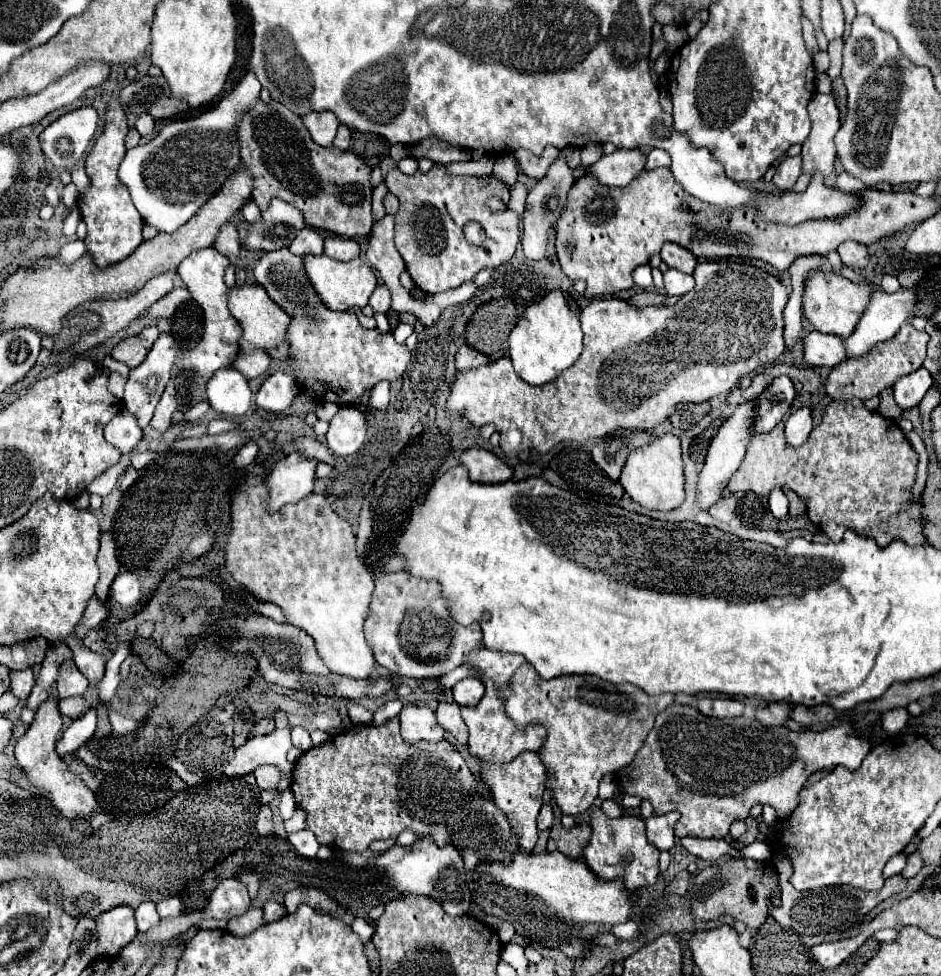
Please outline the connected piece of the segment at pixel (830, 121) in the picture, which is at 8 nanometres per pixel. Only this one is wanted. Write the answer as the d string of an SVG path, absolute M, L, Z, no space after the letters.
M816 94L808 102L812 130L802 144L802 172L808 176L822 174L828 178L834 172L836 146L834 136L840 128L838 108L832 94Z

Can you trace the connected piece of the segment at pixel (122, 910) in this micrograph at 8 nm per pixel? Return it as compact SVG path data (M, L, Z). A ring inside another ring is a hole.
M116 906L96 918L98 958L114 958L136 936L136 922L130 906Z

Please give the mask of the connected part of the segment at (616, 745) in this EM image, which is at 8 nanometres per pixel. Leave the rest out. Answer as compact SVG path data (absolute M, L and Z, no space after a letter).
M528 662L518 670L512 686L504 690L504 698L506 698L506 712L510 714L510 718L518 722L518 726L526 726L530 722L542 722L548 728L546 746L542 746L538 754L548 770L548 788L556 804L560 806L562 814L572 814L572 816L584 812L594 802L594 798L598 796L598 784L604 774L616 772L632 762L644 738L652 730L656 716L674 702L674 694L650 696L634 684L610 684L600 680L598 676L588 676L588 674L570 674L544 680L536 674L534 668L528 666Z

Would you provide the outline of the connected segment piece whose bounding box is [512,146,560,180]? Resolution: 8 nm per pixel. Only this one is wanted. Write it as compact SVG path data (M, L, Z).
M546 146L540 156L530 154L530 152L524 150L524 148L518 148L518 150L514 150L512 154L514 154L520 170L522 170L526 176L540 180L542 174L546 174L550 162L554 162L554 158L558 158L558 152L560 152L560 150L554 148L554 146Z

